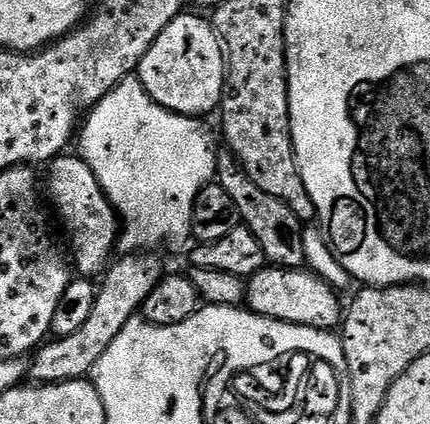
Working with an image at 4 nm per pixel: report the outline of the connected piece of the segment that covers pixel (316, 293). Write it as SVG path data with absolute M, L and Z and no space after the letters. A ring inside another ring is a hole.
M273 266L261 268L255 276L249 277L246 285L246 304L249 311L254 312L257 316L267 316L280 322L303 324L313 328L334 330L341 325L344 319L344 304L338 301L337 294L320 277L313 276L310 270L300 268L276 268Z

